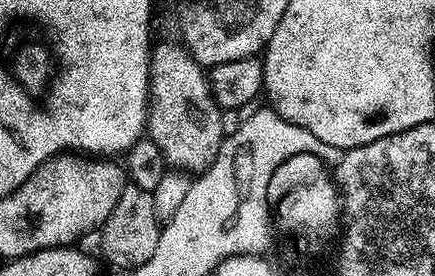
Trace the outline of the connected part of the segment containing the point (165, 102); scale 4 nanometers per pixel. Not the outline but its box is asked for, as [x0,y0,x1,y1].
[146,42,226,173]

